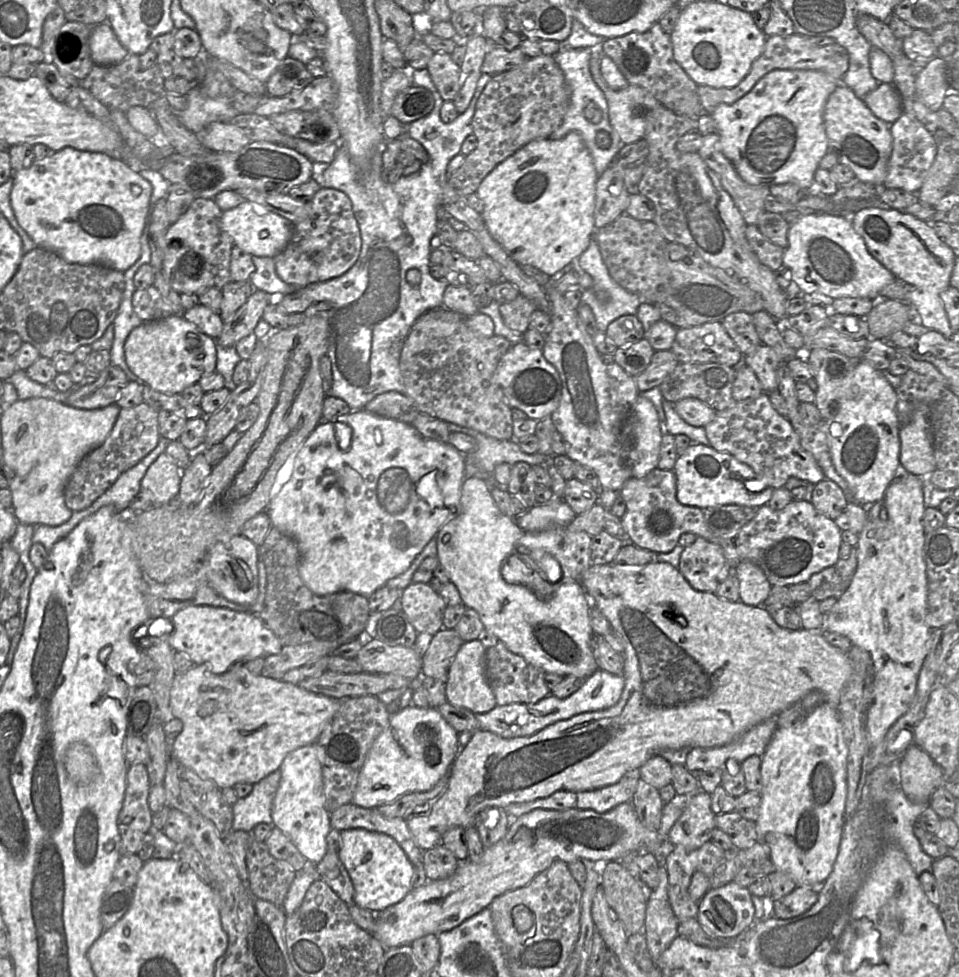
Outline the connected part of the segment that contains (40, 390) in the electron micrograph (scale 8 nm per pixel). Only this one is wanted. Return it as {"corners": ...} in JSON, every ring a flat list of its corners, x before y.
{"corners":[[16,370,16,372,5,381,14,385,19,400,46,398,66,403,67,398,80,389,80,383,78,383,73,384,73,386,66,392,58,391,54,385,42,385,31,380,27,376,25,370]]}

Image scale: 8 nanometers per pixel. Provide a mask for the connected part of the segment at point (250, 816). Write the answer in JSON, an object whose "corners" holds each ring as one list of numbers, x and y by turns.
{"corners":[[280,768,256,784,253,784,252,791,244,798,238,798,237,802,232,806,233,813,233,830,242,830,251,832,254,827,260,823,273,825,272,820,272,805,279,787,281,779]]}

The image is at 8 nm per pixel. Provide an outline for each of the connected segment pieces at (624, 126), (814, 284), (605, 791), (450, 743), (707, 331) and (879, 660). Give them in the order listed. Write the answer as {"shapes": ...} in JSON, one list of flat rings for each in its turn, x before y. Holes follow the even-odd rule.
{"shapes":[[[592,48,590,72,599,88,603,91,609,108,609,120,623,144,632,144,644,138,646,130,646,111,662,105,645,88,628,85,621,90,612,90,601,73,602,51]],[[813,213,790,225,783,265,791,272,802,294,819,293,833,299,859,297,879,300,881,290,896,281,895,275,868,251,864,239,853,228,848,216]],[[640,769,625,773,615,784,600,789,576,793,576,809,606,813,619,804,630,802,640,779]],[[406,707,391,715,387,728,374,740,359,773,352,804,377,808,410,793,429,791,450,770,458,753,458,733,436,708]],[[722,321,677,329,671,352,680,364,718,363,738,367,744,357,722,326]],[[902,468,880,501,865,503,862,507,867,512,867,519,858,535,857,569,849,586,832,609,823,614,823,629,847,637,852,646,865,650,870,656,873,680,871,699,866,711,866,730,872,750,884,739,890,727,909,710,916,695,920,669,929,651,932,630,926,624,928,581,924,559,926,533,922,524,926,509,923,478],[883,508,887,511,885,520,880,519]]]}

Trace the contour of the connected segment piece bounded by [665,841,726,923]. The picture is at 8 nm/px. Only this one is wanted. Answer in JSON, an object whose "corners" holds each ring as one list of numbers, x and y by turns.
{"corners":[[711,841,692,851,676,846,667,856,665,868,668,873,668,897,679,923,696,919,698,915,698,903,688,893,693,874,700,871,711,877,725,858,726,852]]}

